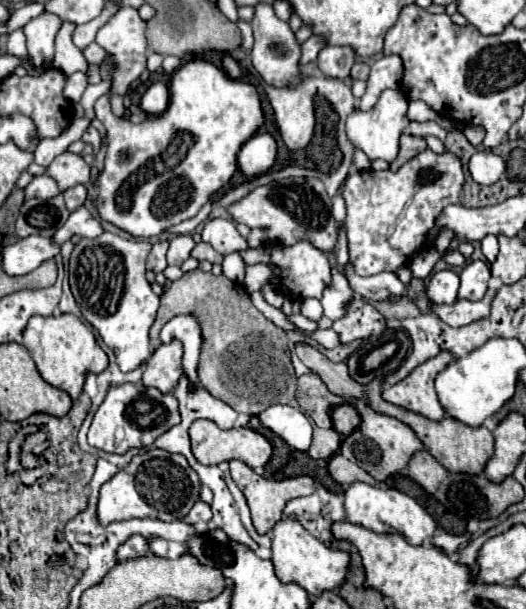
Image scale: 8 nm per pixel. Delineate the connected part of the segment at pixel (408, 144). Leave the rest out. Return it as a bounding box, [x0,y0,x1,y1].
[390,135,426,171]

